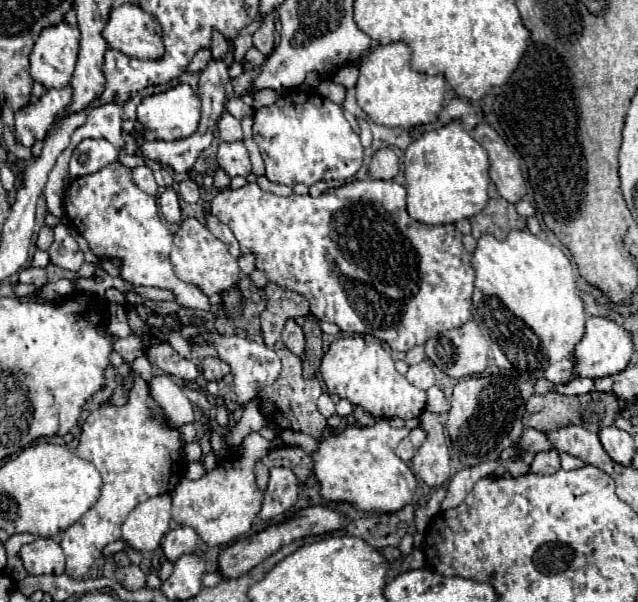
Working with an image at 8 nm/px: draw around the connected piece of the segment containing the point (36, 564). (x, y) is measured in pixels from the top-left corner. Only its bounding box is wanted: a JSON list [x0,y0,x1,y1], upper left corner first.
[20,538,64,574]

